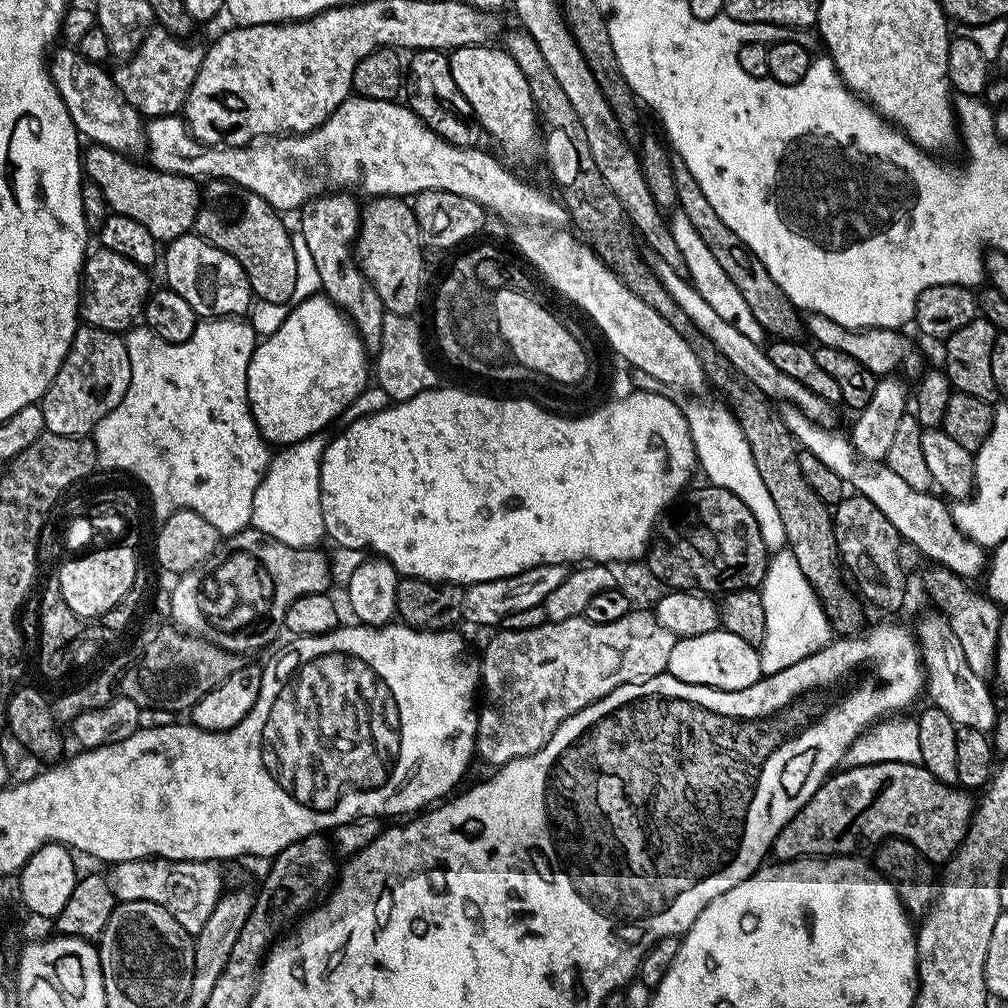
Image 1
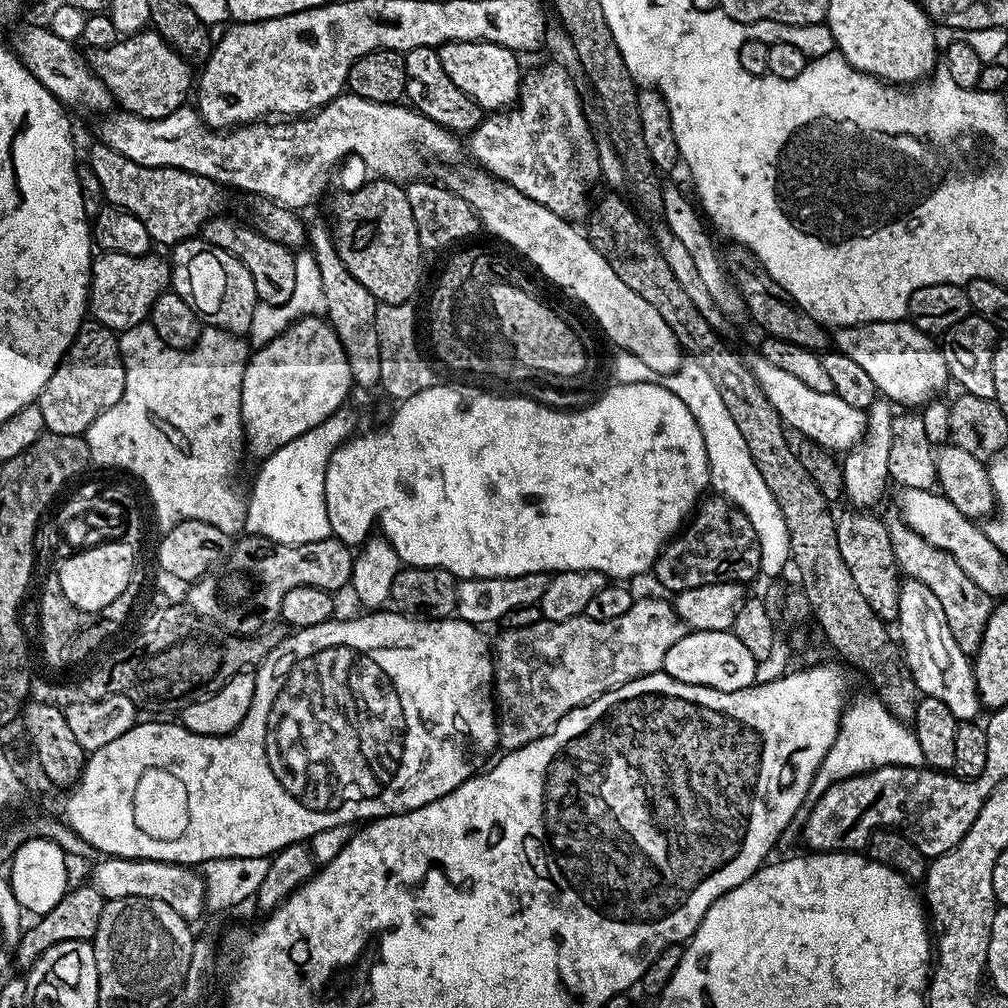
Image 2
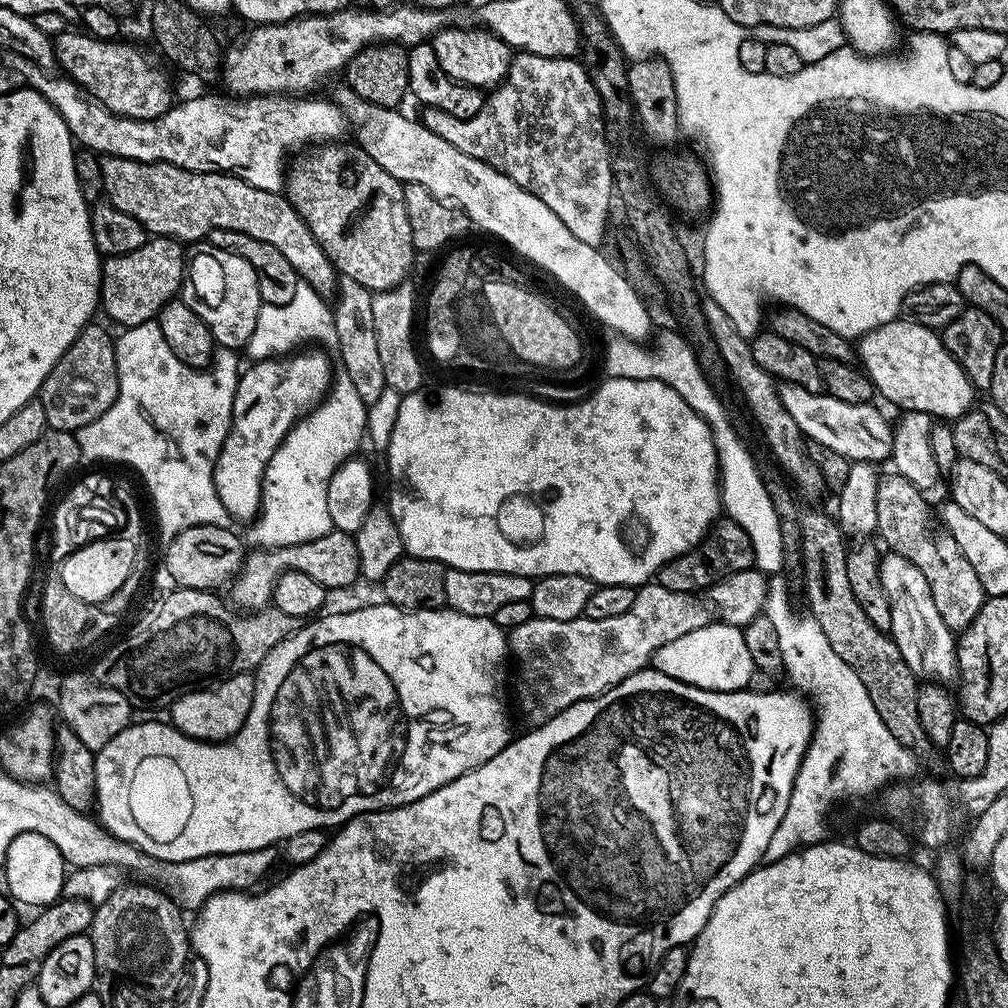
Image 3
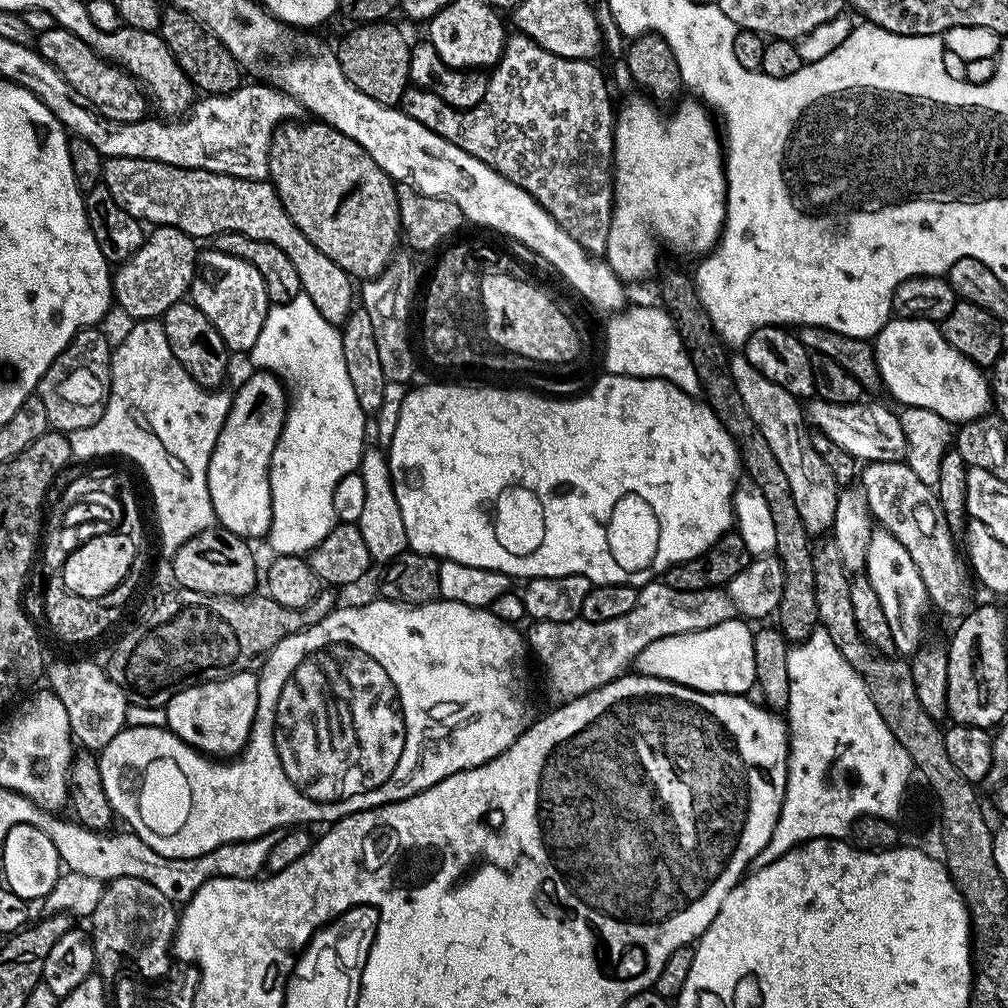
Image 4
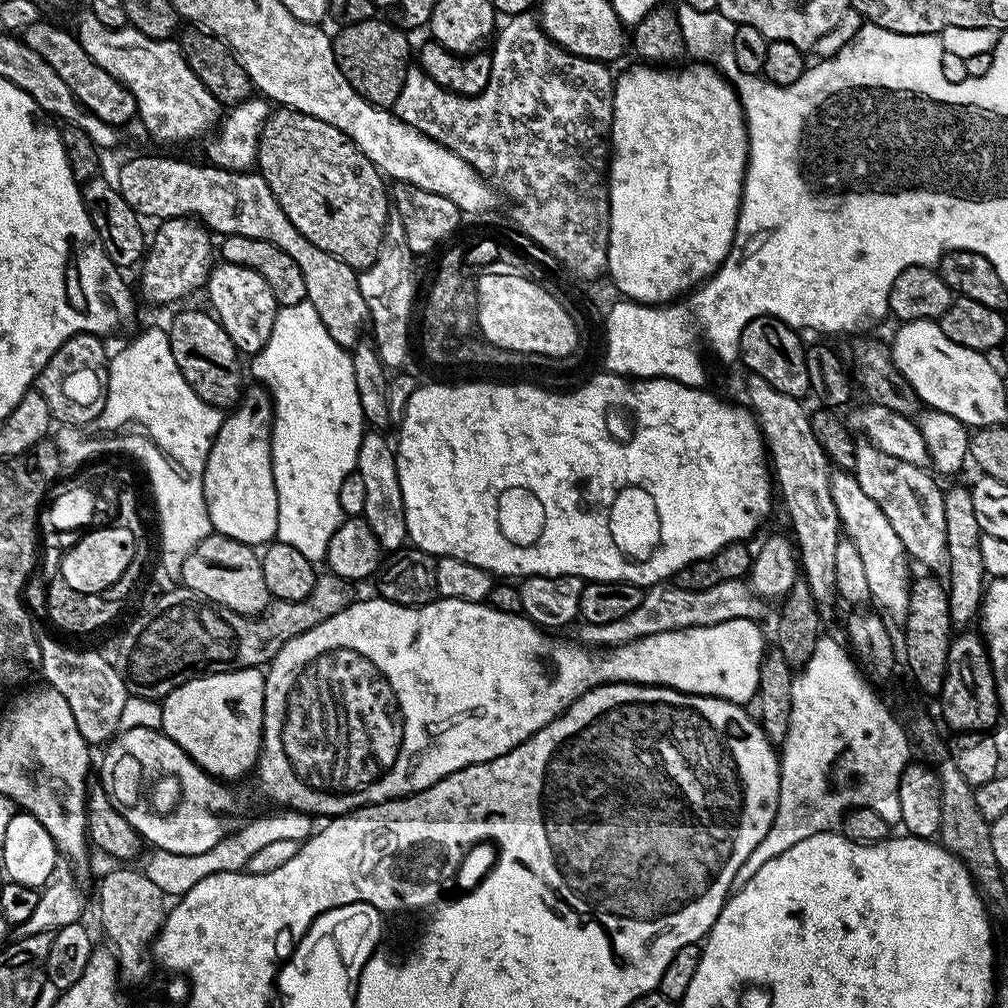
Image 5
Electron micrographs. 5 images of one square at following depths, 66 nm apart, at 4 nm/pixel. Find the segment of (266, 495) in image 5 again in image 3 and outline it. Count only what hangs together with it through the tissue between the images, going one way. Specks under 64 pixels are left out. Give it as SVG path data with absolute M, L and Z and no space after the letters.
M297 350L279 358L257 360L241 371L234 394L232 425L214 470L218 498L222 498L222 506L226 506L233 521L255 521L260 511L264 471L270 458L274 458L274 450L278 450L290 429L303 420L332 387L334 360L324 352L327 351Z

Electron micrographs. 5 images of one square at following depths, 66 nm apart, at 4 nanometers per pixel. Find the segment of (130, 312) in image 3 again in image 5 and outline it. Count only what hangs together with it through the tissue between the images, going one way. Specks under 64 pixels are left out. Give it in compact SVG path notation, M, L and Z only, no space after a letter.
M186 216L159 221L155 227L156 233L153 236L151 233L150 243L139 269L140 284L144 287L145 294L156 304L168 304L171 300L180 300L183 296L198 291L199 288L201 291L207 285L208 274L214 267L214 240L212 244L213 237L209 229Z

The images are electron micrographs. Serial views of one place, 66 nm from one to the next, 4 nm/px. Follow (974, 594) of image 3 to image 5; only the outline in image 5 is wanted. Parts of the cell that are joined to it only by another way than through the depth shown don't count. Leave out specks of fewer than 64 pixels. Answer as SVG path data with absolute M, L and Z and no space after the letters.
M860 442L856 445L854 475L858 486L862 486L862 494L874 498L882 514L890 518L890 526L894 526L894 534L902 538L905 553L915 563L917 560L925 564L928 567L925 569L936 574L943 573L948 567L944 492L932 481L933 473L918 465L896 460L890 454L876 449L872 443Z

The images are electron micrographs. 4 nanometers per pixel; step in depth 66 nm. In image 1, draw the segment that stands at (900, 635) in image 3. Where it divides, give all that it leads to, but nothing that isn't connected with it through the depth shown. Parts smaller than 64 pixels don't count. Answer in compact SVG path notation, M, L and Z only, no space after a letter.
M936 614L933 620L924 620L915 625L914 635L920 645L920 659L926 677L926 696L931 703L951 718L959 727L973 728L991 733L996 726L998 707L988 693L985 677L974 674L966 663L966 654L958 642L954 630L950 630L947 619Z

